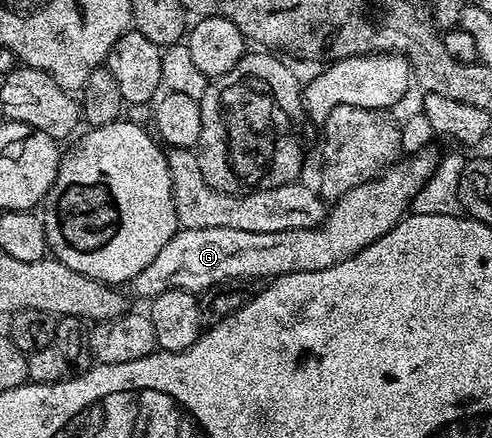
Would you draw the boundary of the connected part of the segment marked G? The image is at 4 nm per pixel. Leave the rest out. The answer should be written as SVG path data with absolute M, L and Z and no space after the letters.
M417 157L412 161L403 161L404 159L396 160L394 163L387 166L378 177L373 178L372 181L366 181L365 183L358 185L351 189L345 195L341 195L334 202L335 205L326 210L325 216L319 224L314 225L312 229L294 229L293 231L237 231L233 227L205 227L204 229L184 229L180 228L169 239L169 243L165 243L165 247L161 247L161 251L157 251L157 255L153 258L153 263L149 263L149 267L145 267L145 271L141 271L136 277L129 283L129 289L132 289L139 297L147 297L146 299L153 299L157 295L161 295L165 291L173 291L174 289L184 289L193 294L200 294L204 289L213 289L222 286L224 283L235 283L238 277L267 277L263 279L274 279L276 277L283 276L284 273L304 273L305 271L321 271L325 267L333 267L339 261L349 259L353 255L357 255L367 245L371 245L377 239L381 239L381 235L385 235L395 226L398 221L410 210L411 198L414 197L415 192L427 181L429 171L426 165Z

